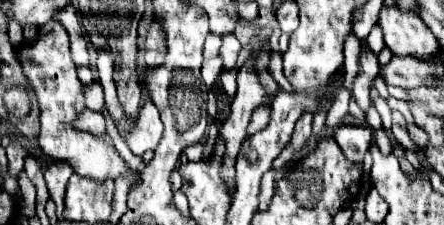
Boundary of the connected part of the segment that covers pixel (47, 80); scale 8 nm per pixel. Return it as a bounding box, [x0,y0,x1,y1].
[17,21,129,183]

